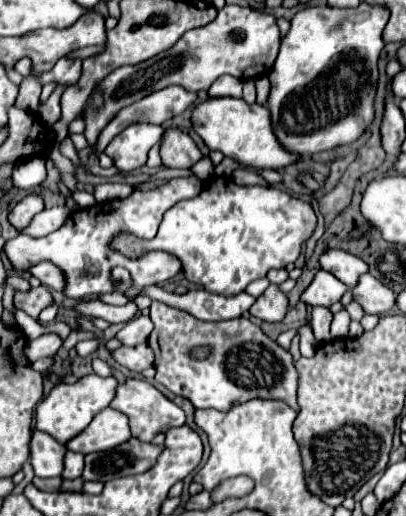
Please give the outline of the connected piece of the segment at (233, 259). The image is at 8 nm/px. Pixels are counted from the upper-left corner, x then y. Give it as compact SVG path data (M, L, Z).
M211 178L201 194L193 200L181 200L165 212L157 236L151 240L153 248L165 250L183 262L185 278L203 290L233 296L247 288L257 278L265 278L271 268L285 268L301 254L301 244L311 236L317 224L315 212L309 202L297 200L283 190L267 186L239 186L231 178Z

